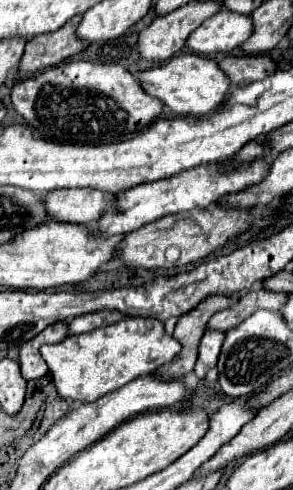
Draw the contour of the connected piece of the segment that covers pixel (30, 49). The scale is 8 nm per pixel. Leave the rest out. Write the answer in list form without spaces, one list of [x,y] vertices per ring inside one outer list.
[[[75,16],[65,26],[61,26],[57,32],[49,32],[49,34],[41,34],[41,36],[31,38],[29,44],[25,46],[19,74],[23,78],[27,78],[39,70],[57,66],[65,58],[75,56],[77,52],[85,50],[89,46],[89,42],[79,40],[75,34],[79,22],[81,22],[81,16]]]

